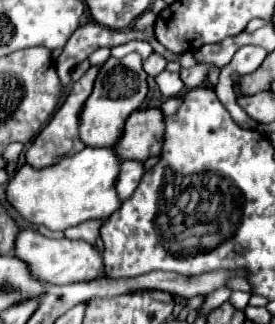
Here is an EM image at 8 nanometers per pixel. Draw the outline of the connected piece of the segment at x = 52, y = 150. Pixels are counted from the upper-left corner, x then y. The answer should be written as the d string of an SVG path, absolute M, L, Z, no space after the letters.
M101 65L91 67L79 81L75 81L75 83L71 85L71 91L69 91L67 99L63 101L63 105L57 109L57 113L53 115L53 119L51 119L51 121L47 123L47 127L35 137L35 141L31 143L31 147L29 147L27 153L25 153L25 161L27 161L31 167L37 167L37 169L49 167L49 165L57 163L61 157L73 155L73 153L79 153L79 151L85 149L85 145L83 145L81 139L79 139L79 131L77 131L77 127L79 127L79 113L81 113L81 109L83 109L83 105L85 105L85 101L87 101L87 97L91 95L93 81L95 81L99 69L101 69Z

